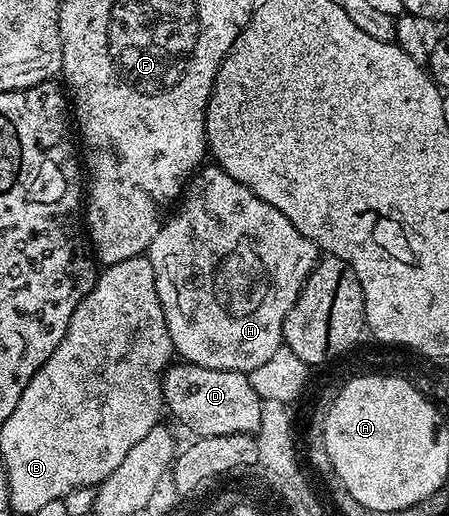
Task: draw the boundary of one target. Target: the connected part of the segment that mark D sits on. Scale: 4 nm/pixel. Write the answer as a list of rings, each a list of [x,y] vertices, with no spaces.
[[[172,363],[163,374],[163,402],[166,411],[171,411],[196,437],[255,434],[263,426],[265,401],[251,385],[246,372]]]

